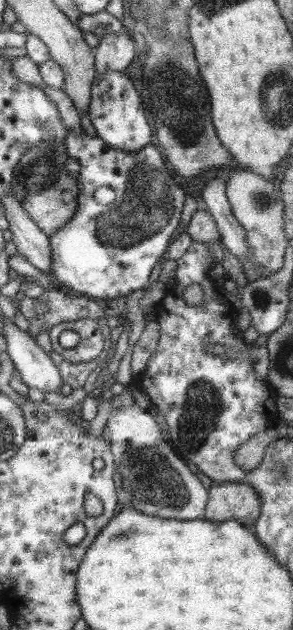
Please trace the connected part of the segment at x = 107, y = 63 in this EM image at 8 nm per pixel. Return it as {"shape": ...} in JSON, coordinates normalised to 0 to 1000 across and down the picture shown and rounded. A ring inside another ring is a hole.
{"shape":[[[423,49],[369,52],[345,60],[338,71],[321,78],[324,106],[338,117],[382,113],[427,113],[433,103],[454,97],[471,71],[433,59]]]}

